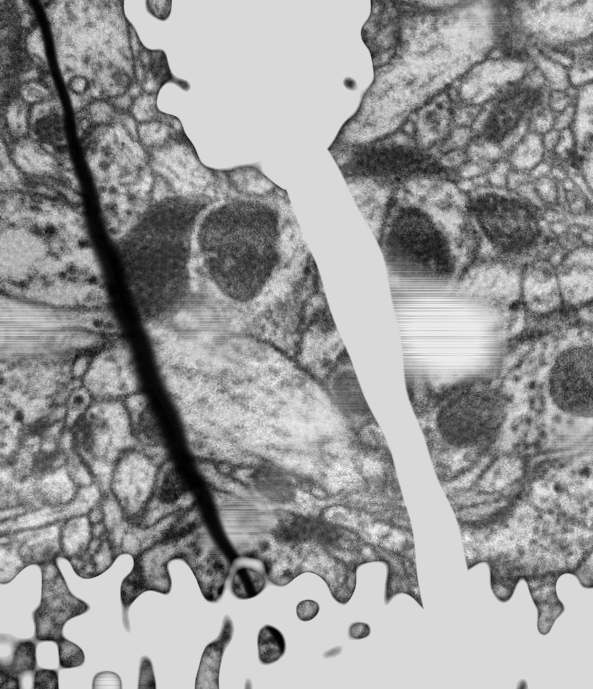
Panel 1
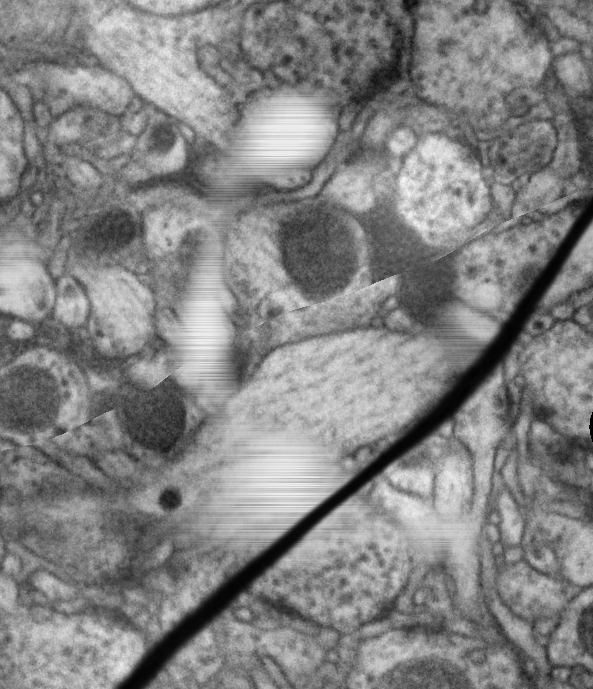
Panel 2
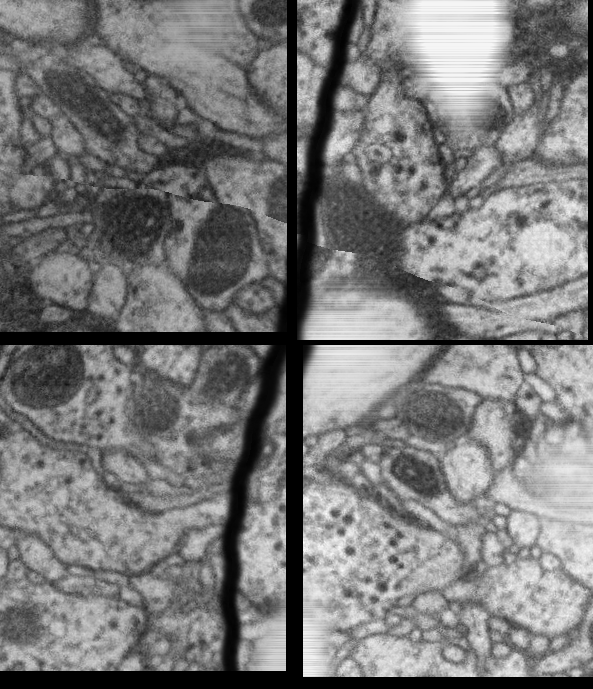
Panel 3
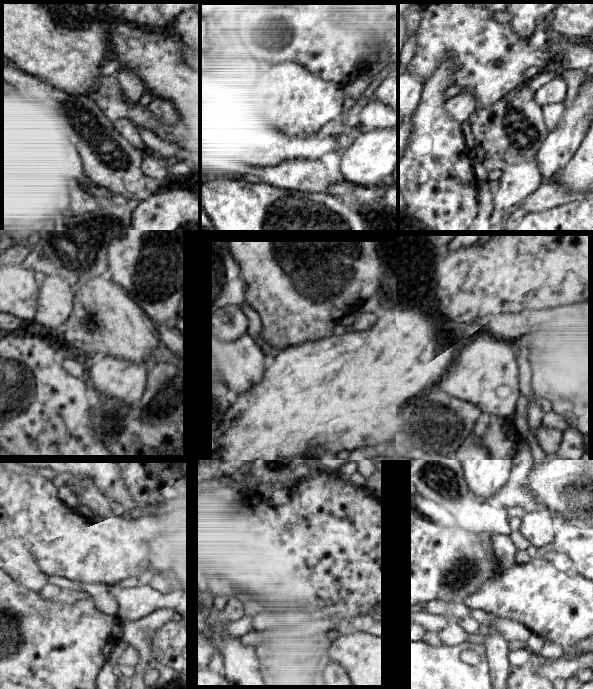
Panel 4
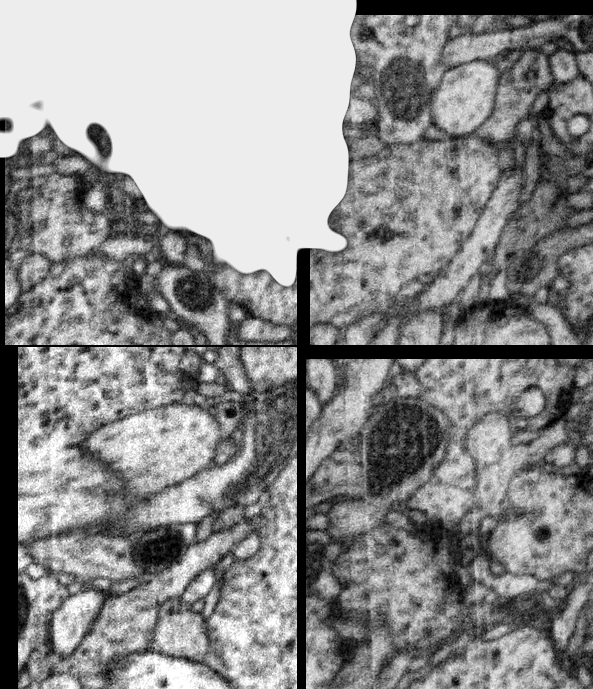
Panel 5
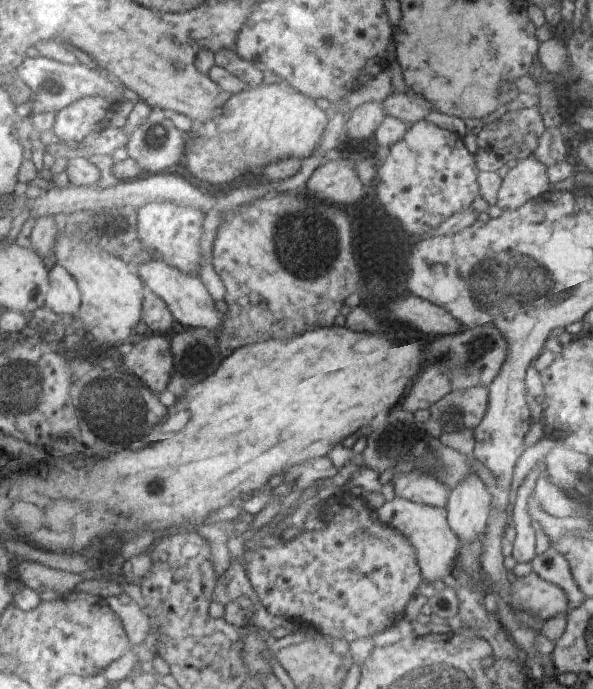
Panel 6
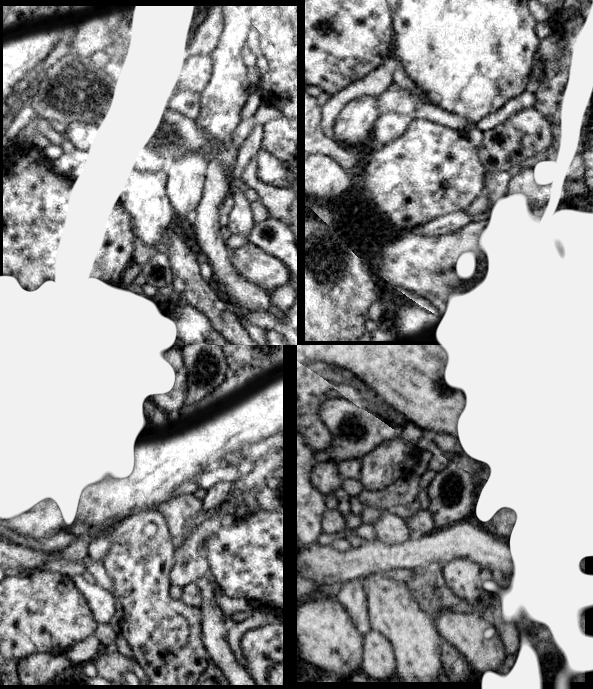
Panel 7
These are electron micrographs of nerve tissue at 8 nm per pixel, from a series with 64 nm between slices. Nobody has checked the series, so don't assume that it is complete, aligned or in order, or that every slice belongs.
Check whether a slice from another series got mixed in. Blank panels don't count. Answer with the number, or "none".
5

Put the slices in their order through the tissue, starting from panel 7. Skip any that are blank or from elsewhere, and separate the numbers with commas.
7, 6, 2, 1, 3, 4

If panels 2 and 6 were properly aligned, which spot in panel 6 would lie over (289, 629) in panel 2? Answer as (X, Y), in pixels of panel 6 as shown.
(304, 644)

